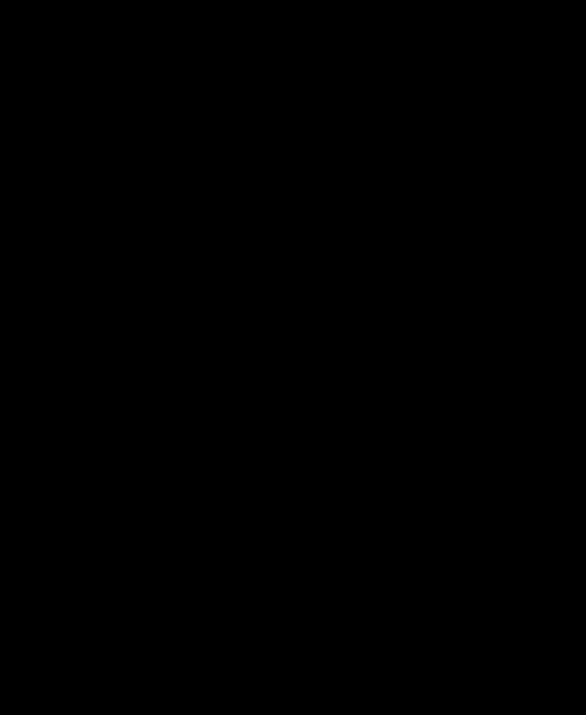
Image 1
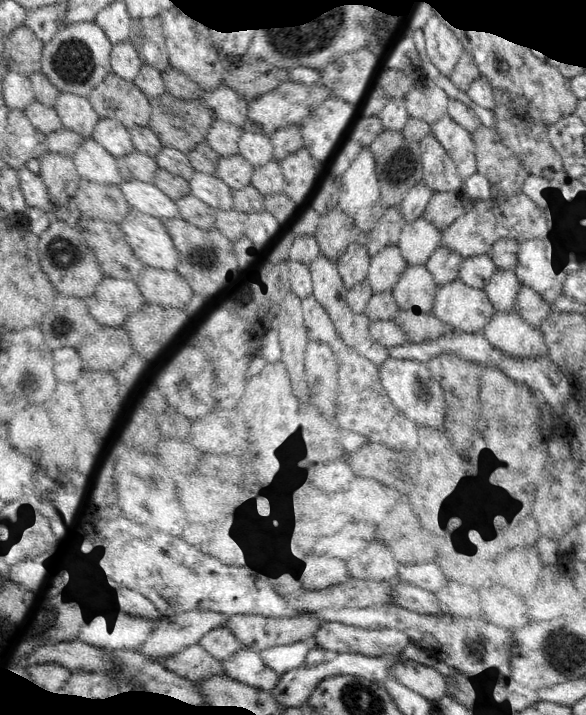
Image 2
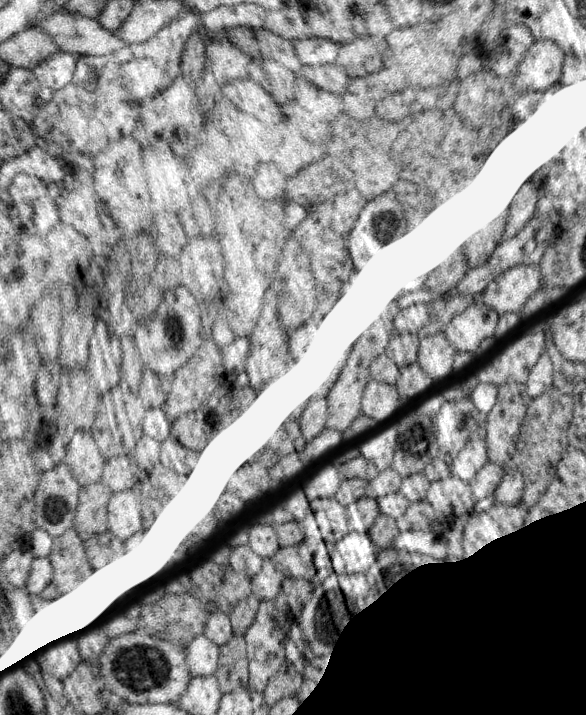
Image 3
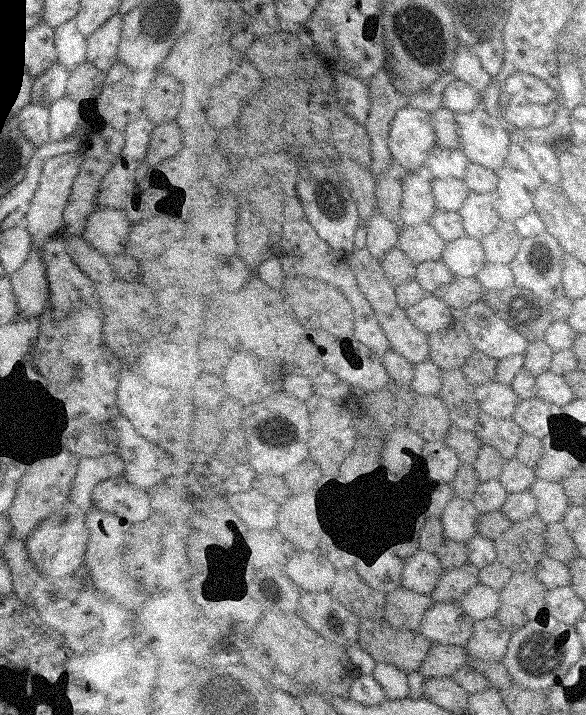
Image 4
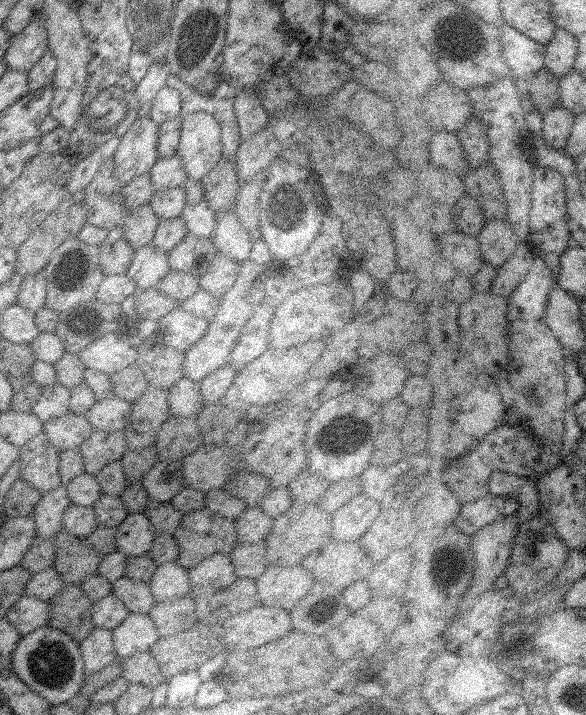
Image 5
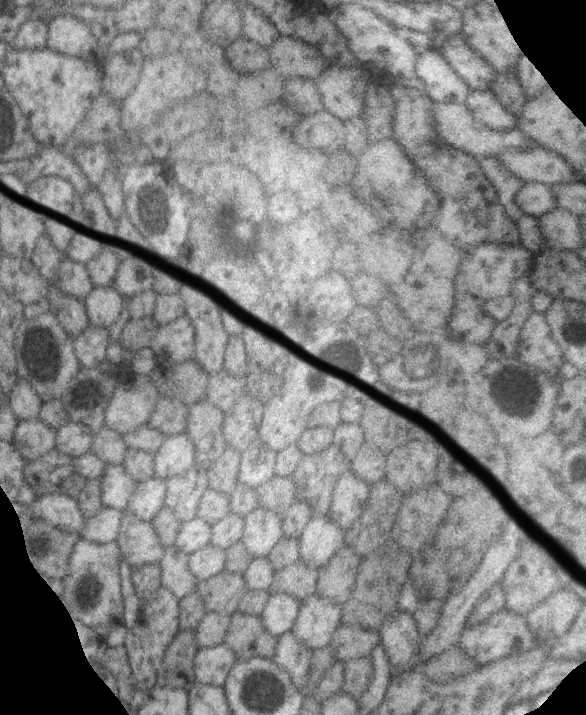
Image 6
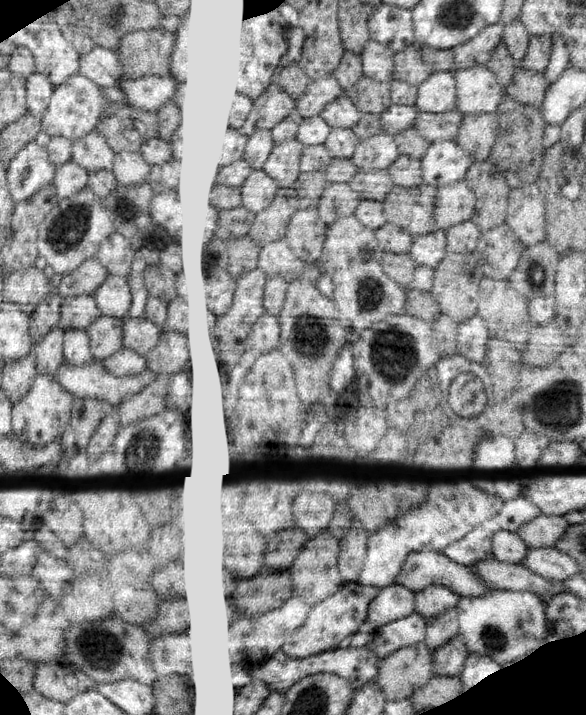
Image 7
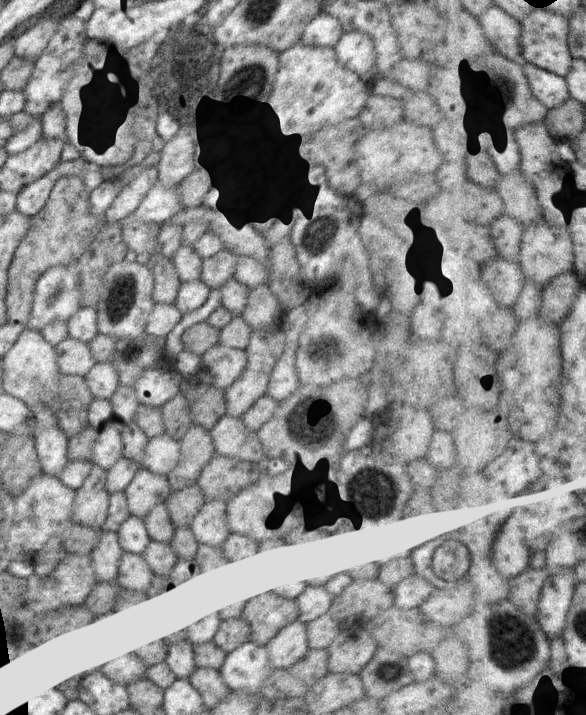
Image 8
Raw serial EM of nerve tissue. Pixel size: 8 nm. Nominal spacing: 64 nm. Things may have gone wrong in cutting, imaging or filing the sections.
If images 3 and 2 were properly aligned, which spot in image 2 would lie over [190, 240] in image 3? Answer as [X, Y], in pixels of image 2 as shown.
[208, 454]

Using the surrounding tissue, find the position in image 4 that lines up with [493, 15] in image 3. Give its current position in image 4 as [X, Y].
[221, 2]

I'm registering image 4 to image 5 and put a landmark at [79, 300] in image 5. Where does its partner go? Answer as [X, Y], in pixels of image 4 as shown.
[529, 290]

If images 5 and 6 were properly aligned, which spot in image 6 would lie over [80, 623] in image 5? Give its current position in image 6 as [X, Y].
[259, 642]

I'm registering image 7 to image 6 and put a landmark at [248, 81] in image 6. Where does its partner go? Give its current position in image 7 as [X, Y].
[228, 554]

